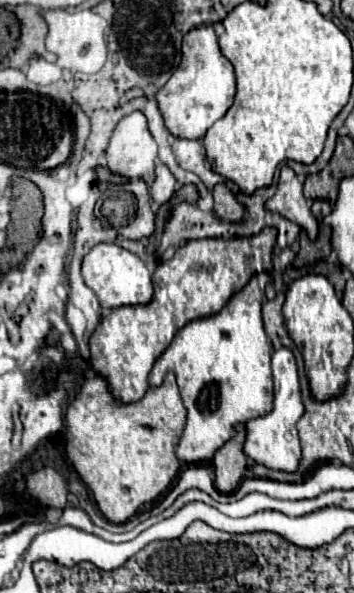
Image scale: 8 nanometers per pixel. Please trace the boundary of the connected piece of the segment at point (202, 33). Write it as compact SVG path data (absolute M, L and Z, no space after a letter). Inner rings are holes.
M202 25L184 35L182 61L168 83L156 93L166 129L176 137L202 139L206 131L226 115L236 95L236 77L232 63L222 55L212 25Z

